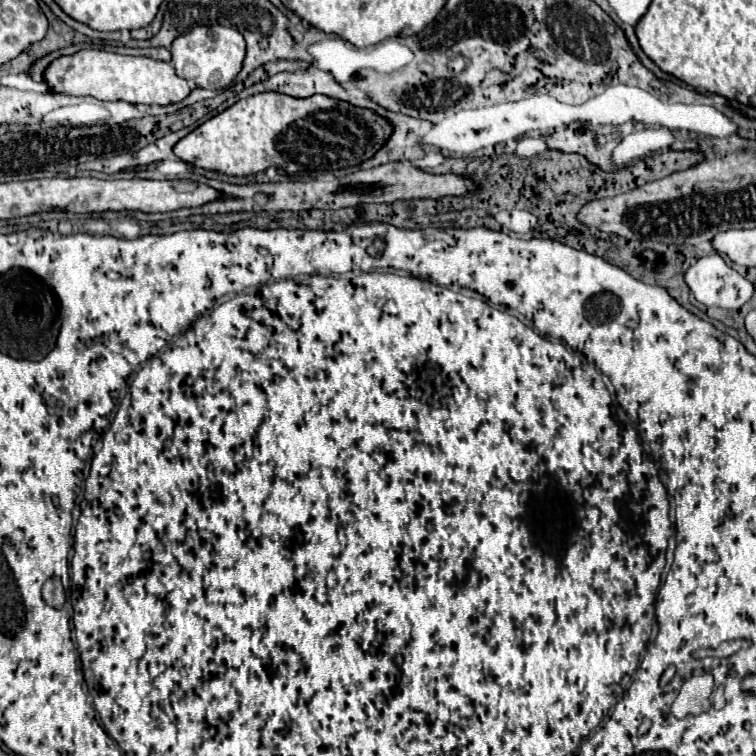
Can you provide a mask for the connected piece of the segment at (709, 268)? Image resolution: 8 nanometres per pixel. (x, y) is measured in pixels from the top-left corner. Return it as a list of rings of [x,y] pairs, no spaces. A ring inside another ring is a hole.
[[[718,254],[700,258],[690,266],[686,272],[686,284],[704,306],[720,306],[728,310],[746,304],[754,292],[752,282],[728,268]]]

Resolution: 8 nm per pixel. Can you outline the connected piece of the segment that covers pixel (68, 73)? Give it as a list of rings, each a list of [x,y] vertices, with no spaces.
[[[88,48],[72,54],[58,56],[44,70],[44,80],[54,94],[70,94],[70,96],[92,96],[98,100],[124,100],[130,104],[174,104],[184,100],[190,94],[190,86],[186,80],[178,78],[172,64],[138,58],[138,56],[122,56],[116,52],[103,49]]]

